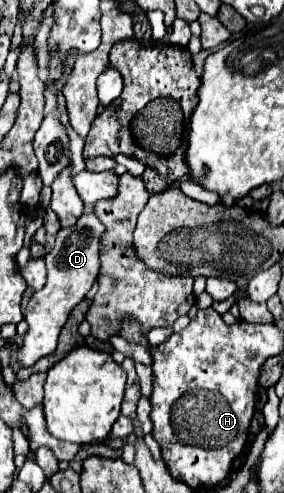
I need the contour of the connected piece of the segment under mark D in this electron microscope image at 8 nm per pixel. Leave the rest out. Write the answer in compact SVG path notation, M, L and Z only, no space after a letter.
M86 210L72 228L62 228L56 234L54 248L44 256L48 268L46 286L40 292L34 292L26 306L26 322L28 332L24 336L24 344L18 352L18 362L22 366L32 366L38 358L48 356L56 350L58 334L68 320L70 310L80 304L86 292L92 288L98 272L100 272L100 238L104 234L104 224L96 218L94 210Z

